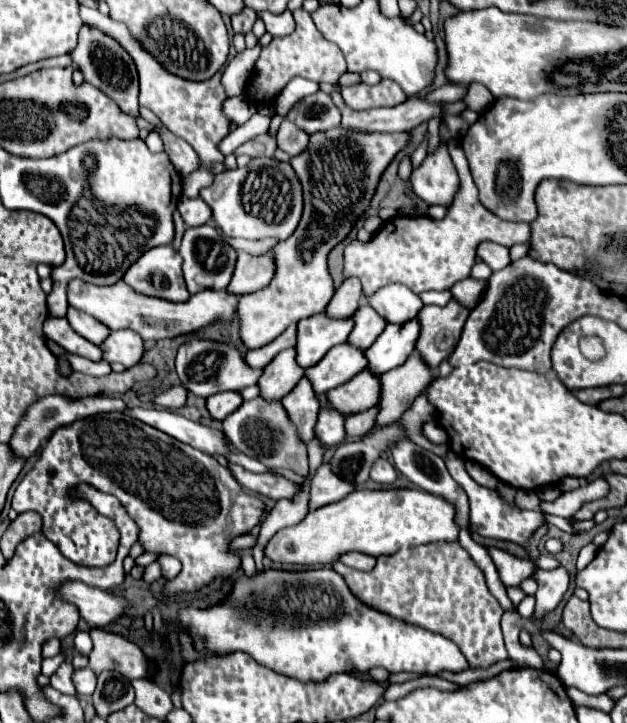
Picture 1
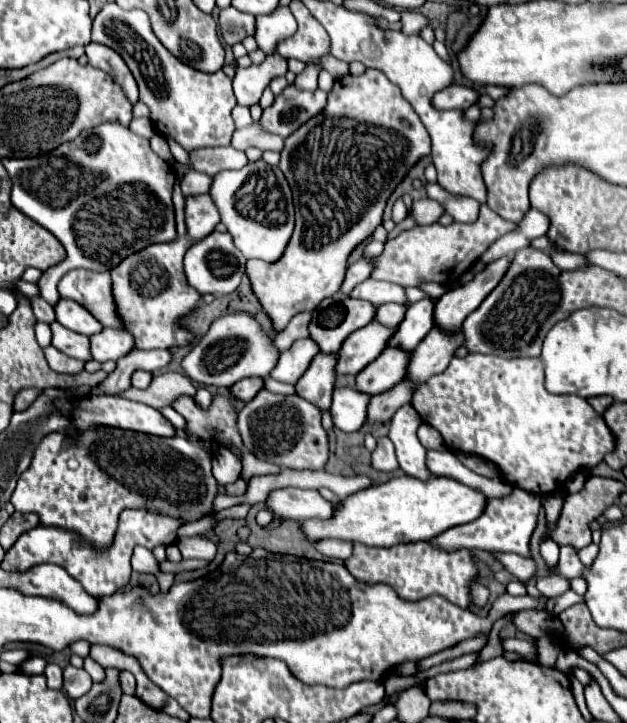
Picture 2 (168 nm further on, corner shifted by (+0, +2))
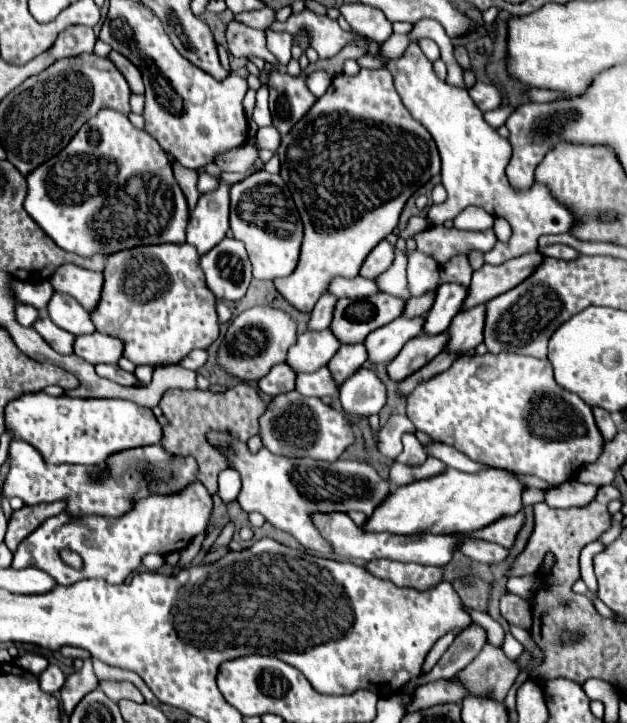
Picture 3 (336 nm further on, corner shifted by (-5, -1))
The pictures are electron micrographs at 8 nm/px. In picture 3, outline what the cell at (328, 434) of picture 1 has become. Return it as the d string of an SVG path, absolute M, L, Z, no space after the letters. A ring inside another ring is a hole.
M360 368L340 386L340 402L346 414L378 414L386 404L386 386L372 368Z

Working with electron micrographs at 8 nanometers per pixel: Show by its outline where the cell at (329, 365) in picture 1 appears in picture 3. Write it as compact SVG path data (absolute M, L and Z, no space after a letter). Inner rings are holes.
M400 316L398 320L372 332L364 342L364 346L368 350L368 360L372 364L392 362L410 338L422 334L422 320L424 320L424 316L418 316L418 318Z

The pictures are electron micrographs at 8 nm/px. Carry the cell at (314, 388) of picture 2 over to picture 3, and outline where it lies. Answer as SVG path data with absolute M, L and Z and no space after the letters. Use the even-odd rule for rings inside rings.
M342 344L336 356L330 360L328 368L338 384L342 384L348 376L352 376L364 362L368 360L368 352L364 344Z

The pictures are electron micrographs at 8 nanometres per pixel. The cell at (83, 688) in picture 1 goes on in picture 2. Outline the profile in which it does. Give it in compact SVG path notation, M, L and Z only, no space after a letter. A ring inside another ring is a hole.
M73 665L65 667L63 671L63 691L69 695L69 699L77 699L85 695L93 685L93 679L85 669L77 669Z

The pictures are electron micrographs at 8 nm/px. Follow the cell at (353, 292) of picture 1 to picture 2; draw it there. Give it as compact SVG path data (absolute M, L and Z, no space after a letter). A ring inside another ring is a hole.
M361 257L357 263L353 263L353 265L347 269L347 275L345 275L345 281L343 281L339 293L341 293L343 297L349 297L351 289L355 289L361 281L365 281L365 279L369 277L371 269L373 269L371 263L369 263L365 257Z

